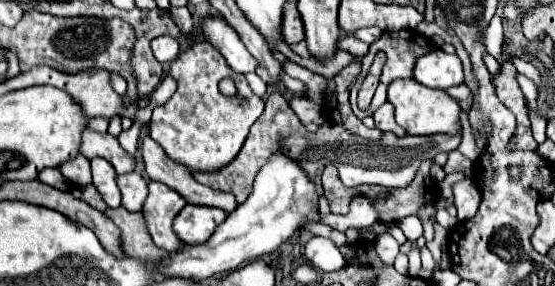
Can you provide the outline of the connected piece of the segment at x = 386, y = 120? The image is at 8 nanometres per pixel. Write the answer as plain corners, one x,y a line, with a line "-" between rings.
385,102
379,110
375,110
375,114
373,114
373,118
375,118
375,126
379,128
379,130
389,130
389,132
393,132
393,134
397,134
397,136
405,136
407,132
395,122
395,114
393,114
395,110
393,110
393,104
391,102

